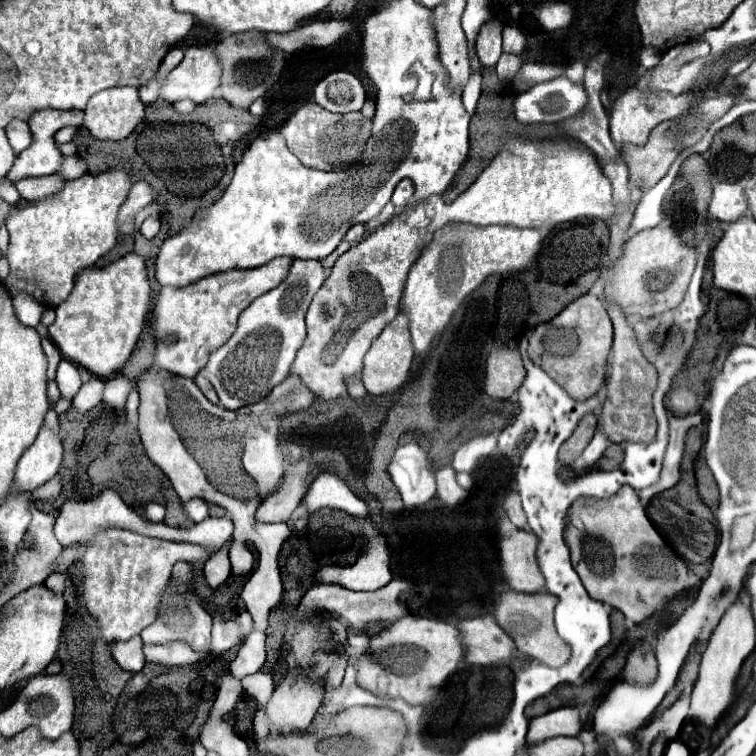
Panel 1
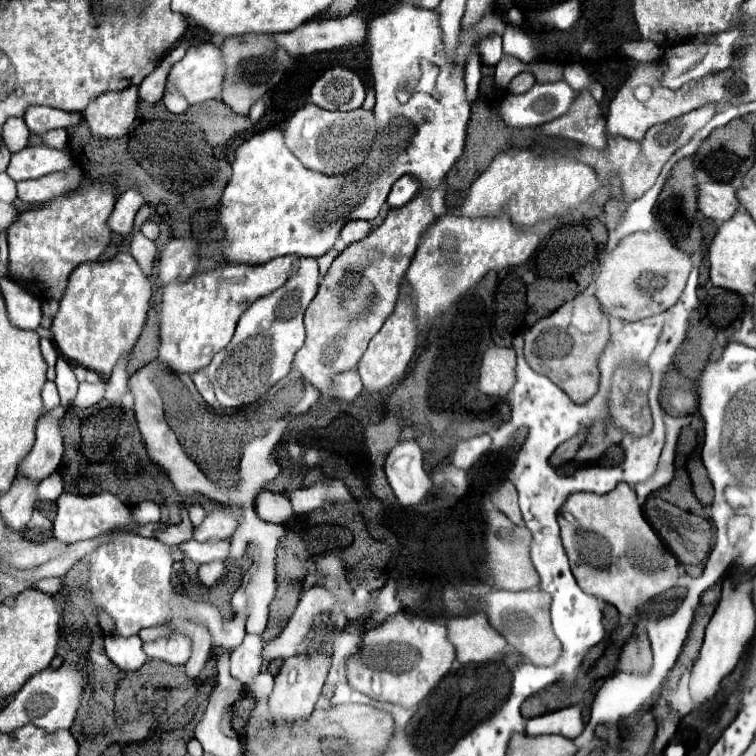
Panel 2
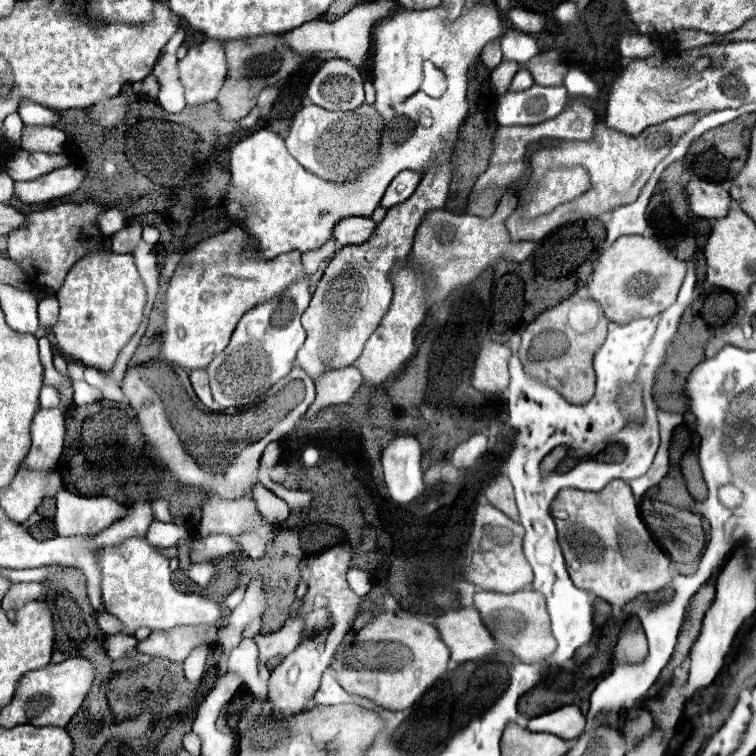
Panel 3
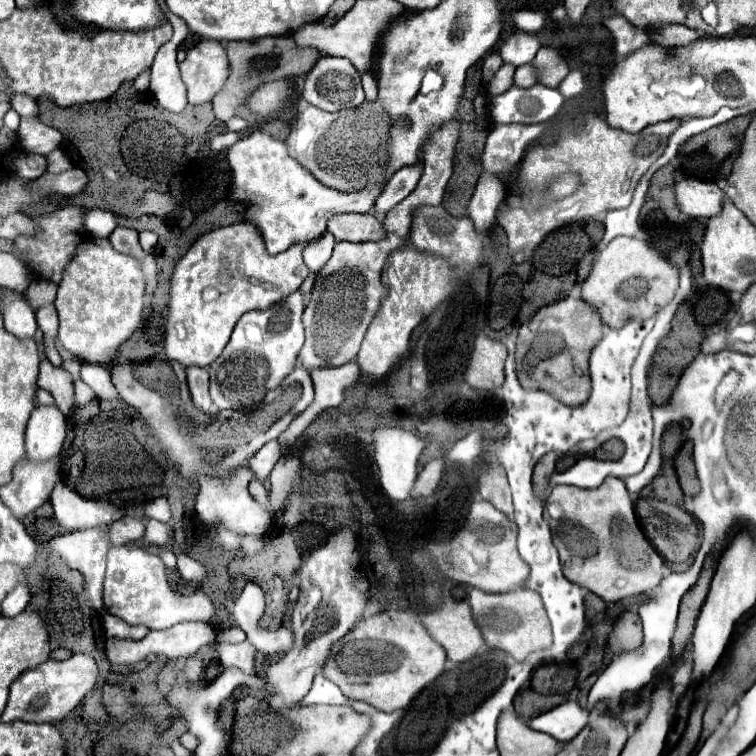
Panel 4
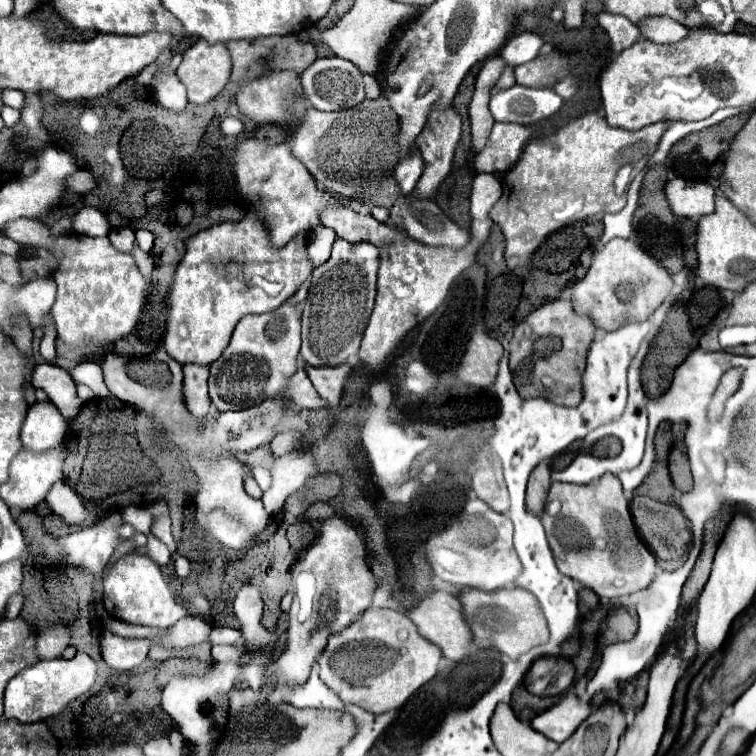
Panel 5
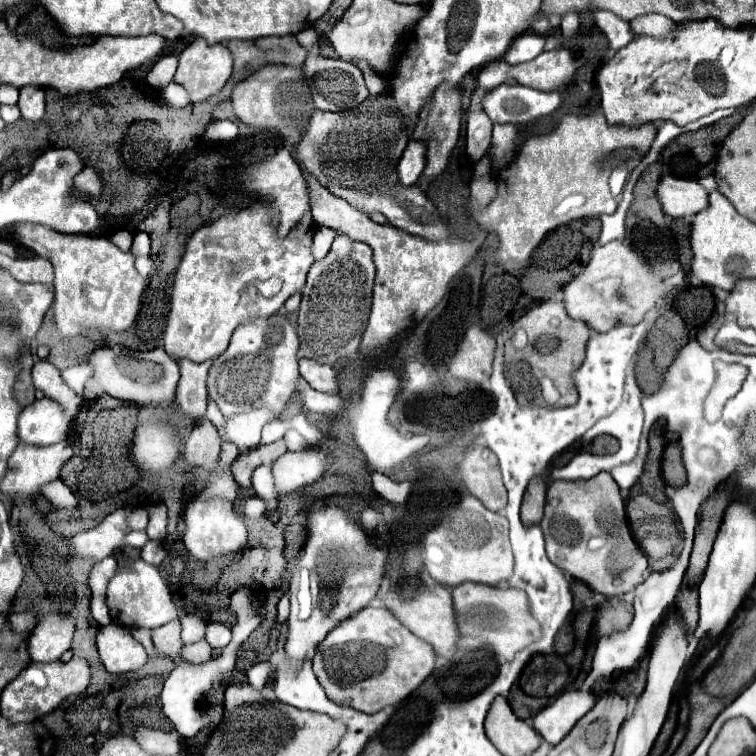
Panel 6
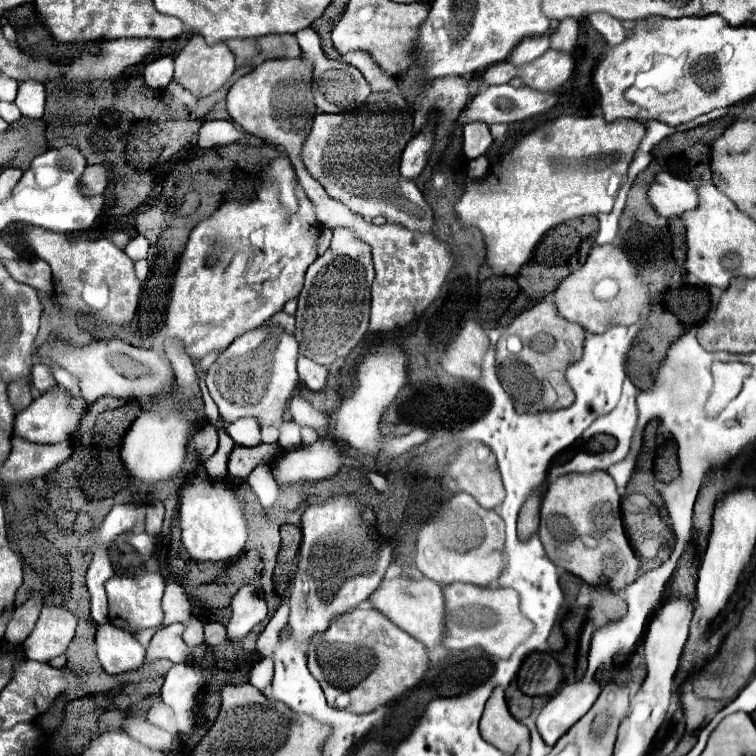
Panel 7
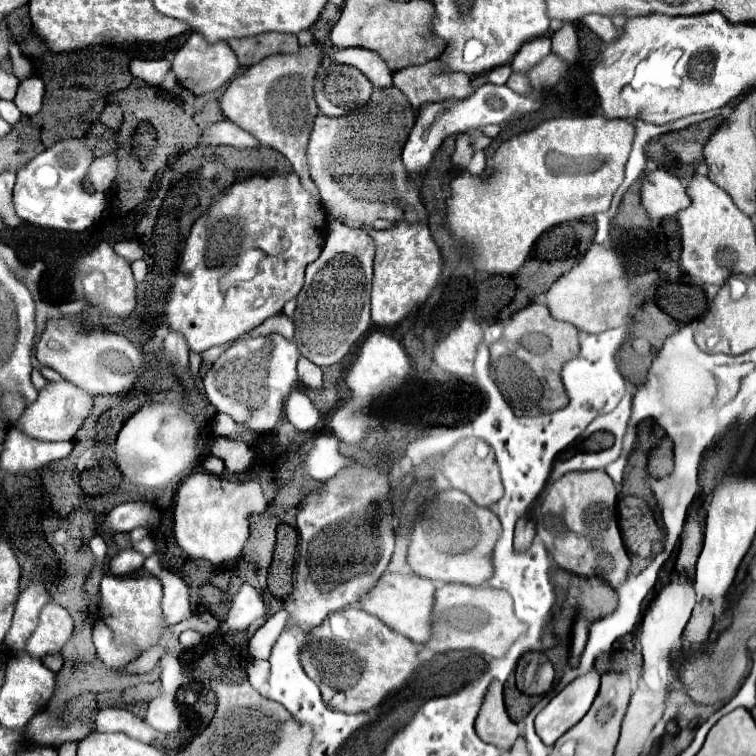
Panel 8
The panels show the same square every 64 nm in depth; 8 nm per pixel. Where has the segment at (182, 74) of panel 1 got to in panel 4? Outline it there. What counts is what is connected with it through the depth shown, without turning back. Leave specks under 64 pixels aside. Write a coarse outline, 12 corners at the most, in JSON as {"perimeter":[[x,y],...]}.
{"perimeter":[[202,40],[180,64],[190,104],[210,102],[228,78],[224,44]]}

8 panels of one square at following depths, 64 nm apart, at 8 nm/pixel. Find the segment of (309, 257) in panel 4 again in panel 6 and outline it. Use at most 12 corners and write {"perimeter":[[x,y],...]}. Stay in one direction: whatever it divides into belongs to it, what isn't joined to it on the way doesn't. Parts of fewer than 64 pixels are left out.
{"perimeter":[[320,226],[314,234],[312,254],[322,260],[334,236],[332,228]]}

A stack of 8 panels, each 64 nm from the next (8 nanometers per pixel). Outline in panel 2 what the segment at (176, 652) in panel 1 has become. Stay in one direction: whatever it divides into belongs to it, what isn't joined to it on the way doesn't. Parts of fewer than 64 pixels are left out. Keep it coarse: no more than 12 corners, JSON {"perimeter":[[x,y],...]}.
{"perimeter":[[174,632],[144,642],[148,658],[186,664],[192,640]]}

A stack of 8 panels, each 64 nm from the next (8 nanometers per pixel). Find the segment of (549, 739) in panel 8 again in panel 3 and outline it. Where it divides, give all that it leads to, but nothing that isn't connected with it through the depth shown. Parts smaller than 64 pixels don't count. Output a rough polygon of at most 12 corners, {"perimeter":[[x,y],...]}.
{"perimeter":[[576,704],[536,716],[528,730],[578,738],[586,716]]}

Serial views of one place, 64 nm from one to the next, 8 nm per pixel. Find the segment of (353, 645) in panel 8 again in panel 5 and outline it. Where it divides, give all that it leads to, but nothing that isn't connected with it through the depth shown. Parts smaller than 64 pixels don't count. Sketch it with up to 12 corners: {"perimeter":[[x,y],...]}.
{"perimeter":[[368,608],[328,638],[320,680],[372,714],[402,706],[440,650]]}

